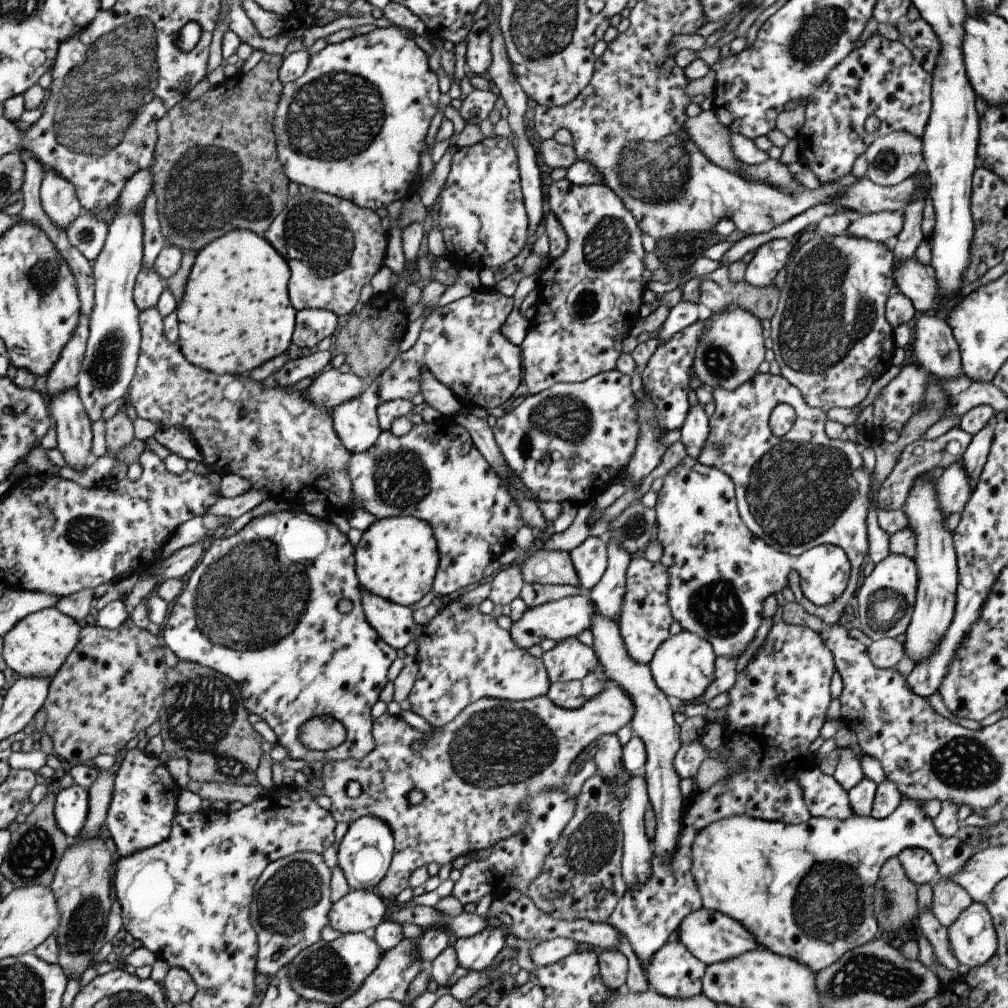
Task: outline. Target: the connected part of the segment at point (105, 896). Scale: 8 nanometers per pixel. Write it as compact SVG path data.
M100 836L71 839L56 869L51 888L60 910L60 926L55 932L58 942L58 965L66 976L78 978L94 962L104 946L106 924L110 910L110 884L112 884L112 854Z

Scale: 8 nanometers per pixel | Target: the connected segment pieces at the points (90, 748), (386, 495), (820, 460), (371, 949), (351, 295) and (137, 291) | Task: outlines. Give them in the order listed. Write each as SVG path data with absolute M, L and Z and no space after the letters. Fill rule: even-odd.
M90 620L81 627L80 640L70 651L70 656L54 674L43 707L47 719L43 728L53 742L55 755L68 760L69 764L86 764L98 755L118 756L126 744L139 732L160 720L163 696L166 692L166 671L164 651L156 635L147 629L126 628L105 629Z
M442 416L434 422L426 423L423 421L421 424L412 425L411 430L403 436L395 436L388 430L381 431L374 446L370 446L366 452L354 452L354 454L350 456L348 468L346 468L346 470L348 470L348 476L350 476L350 482L352 482L354 500L358 500L358 504L362 504L362 510L372 514L376 520L399 516L411 516L418 520L426 521L432 527L434 538L436 538L436 542L438 543L438 552L440 555L438 570L433 582L433 589L437 596L443 599L447 599L452 592L458 591L465 586L482 582L482 578L484 578L484 568L486 568L492 560L499 559L504 552L512 548L513 540L518 529L527 526L526 522L522 520L518 502L516 502L514 496L510 496L510 492L508 492L508 486L502 482L502 478L494 472L492 466L488 464L488 460L486 460L478 448L476 448L468 431L464 430L462 426L458 426L452 417Z
M756 373L752 380L738 386L736 390L716 388L710 391L716 407L709 417L710 436L697 458L698 462L716 466L718 470L730 476L735 486L739 515L752 534L765 540L770 548L792 556L800 556L815 546L831 544L839 546L846 552L851 564L851 575L842 596L830 604L816 606L810 602L800 589L796 571L790 572L790 580L788 580L795 601L801 604L806 612L825 622L828 627L843 623L844 615L847 613L846 604L854 603L862 568L868 559L866 516L868 516L868 506L873 502L870 491L872 474L868 474L868 470L862 466L862 455L858 452L857 444L845 440L830 440L825 433L826 413L821 408L808 406L800 390L792 386L782 375ZM778 404L790 404L797 416L792 428L782 437L774 436L768 426L770 414Z
M366 933L341 934L330 942L320 939L316 944L302 950L287 964L288 980L298 996L338 1006L358 992L364 980L378 968L381 955L382 950L378 943Z
M315 190L289 197L263 237L287 259L291 272L288 294L297 311L324 309L338 317L354 310L362 286L384 265L388 233L382 229L382 216Z
M142 266L134 285L134 302L138 310L156 307L165 287L165 280L156 272L156 268Z

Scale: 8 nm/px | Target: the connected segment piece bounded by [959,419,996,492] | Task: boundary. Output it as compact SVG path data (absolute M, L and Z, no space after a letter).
M992 419L978 434L972 437L959 462L962 464L962 468L966 470L968 478L970 478L972 492L974 492L974 487L978 484L980 473L986 464L987 456L990 454L995 424L996 421Z

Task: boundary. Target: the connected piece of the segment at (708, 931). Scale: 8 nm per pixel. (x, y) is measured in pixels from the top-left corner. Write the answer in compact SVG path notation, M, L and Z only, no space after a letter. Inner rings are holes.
M704 907L700 910L696 910L696 912L692 912L692 914L689 914L682 920L675 933L675 937L677 937L698 960L701 960L707 965L730 960L730 958L740 956L744 954L744 952L750 952L750 950L754 950L754 948L761 948L761 946L758 946L756 938L737 920L720 912L706 910Z

